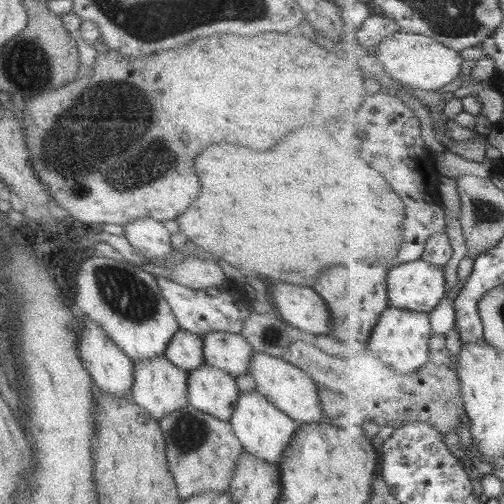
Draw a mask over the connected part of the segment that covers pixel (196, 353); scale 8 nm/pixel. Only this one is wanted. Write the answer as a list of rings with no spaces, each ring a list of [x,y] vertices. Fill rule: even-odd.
[[[177,330],[165,352],[164,357],[181,370],[189,371],[203,363],[201,337],[185,330]]]

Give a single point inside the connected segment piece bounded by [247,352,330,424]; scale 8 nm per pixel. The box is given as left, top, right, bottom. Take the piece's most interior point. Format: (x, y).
(288, 388)

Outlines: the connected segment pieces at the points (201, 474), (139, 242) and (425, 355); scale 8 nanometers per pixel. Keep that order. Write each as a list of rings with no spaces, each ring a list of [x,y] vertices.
[[[187,404],[158,420],[164,436],[167,466],[173,477],[180,500],[201,492],[223,492],[235,470],[242,446],[225,420],[209,416]]]
[[[137,218],[127,224],[121,224],[123,235],[135,251],[141,252],[148,262],[163,262],[171,252],[170,233],[160,222],[147,218]]]
[[[389,306],[374,329],[367,343],[371,350],[385,366],[389,366],[397,374],[412,374],[419,371],[431,359],[429,340],[433,335],[431,314],[429,312],[413,312]]]

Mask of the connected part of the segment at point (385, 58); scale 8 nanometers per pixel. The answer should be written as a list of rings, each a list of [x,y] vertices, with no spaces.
[[[402,31],[385,38],[375,54],[383,62],[386,72],[411,90],[436,91],[451,84],[461,74],[461,66],[465,62],[459,51],[448,48],[433,38]]]

